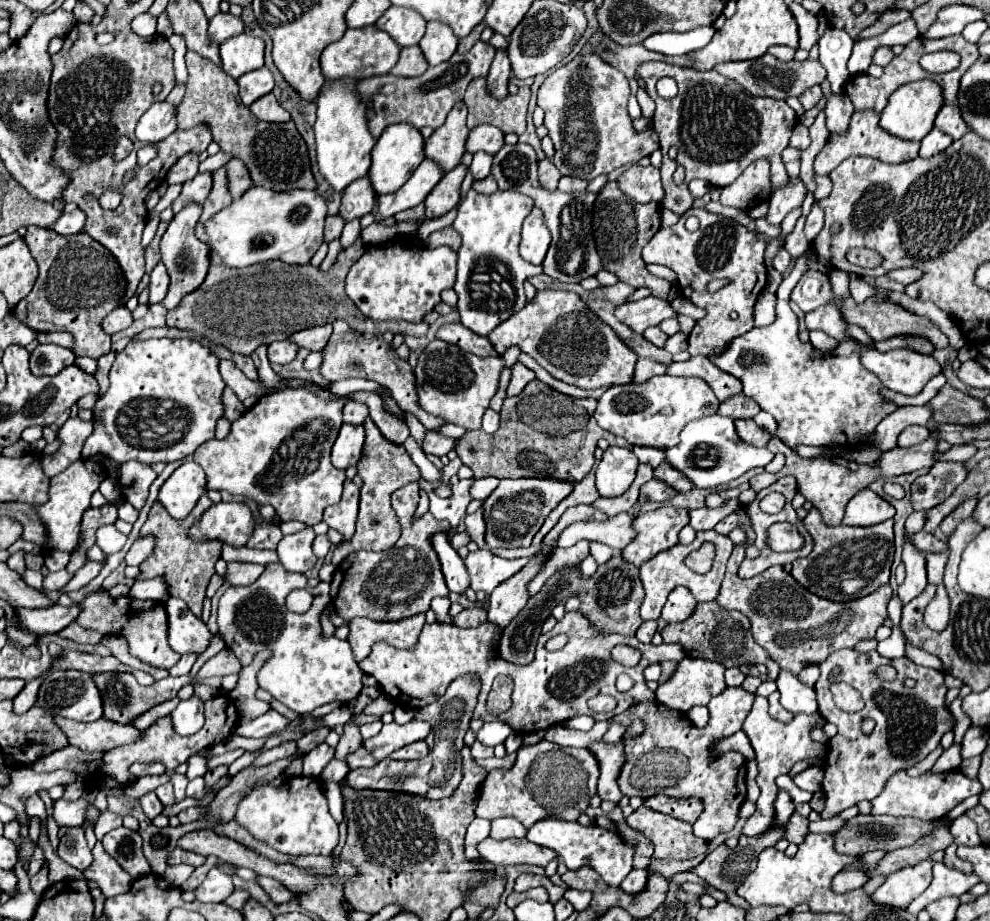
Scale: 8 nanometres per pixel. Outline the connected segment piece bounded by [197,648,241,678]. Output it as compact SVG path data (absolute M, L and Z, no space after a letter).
M225 648L225 650L221 650L217 656L213 656L213 658L197 672L197 678L239 674L239 670L241 670L241 662L237 660L237 656L233 656L233 652L229 652L229 650Z

